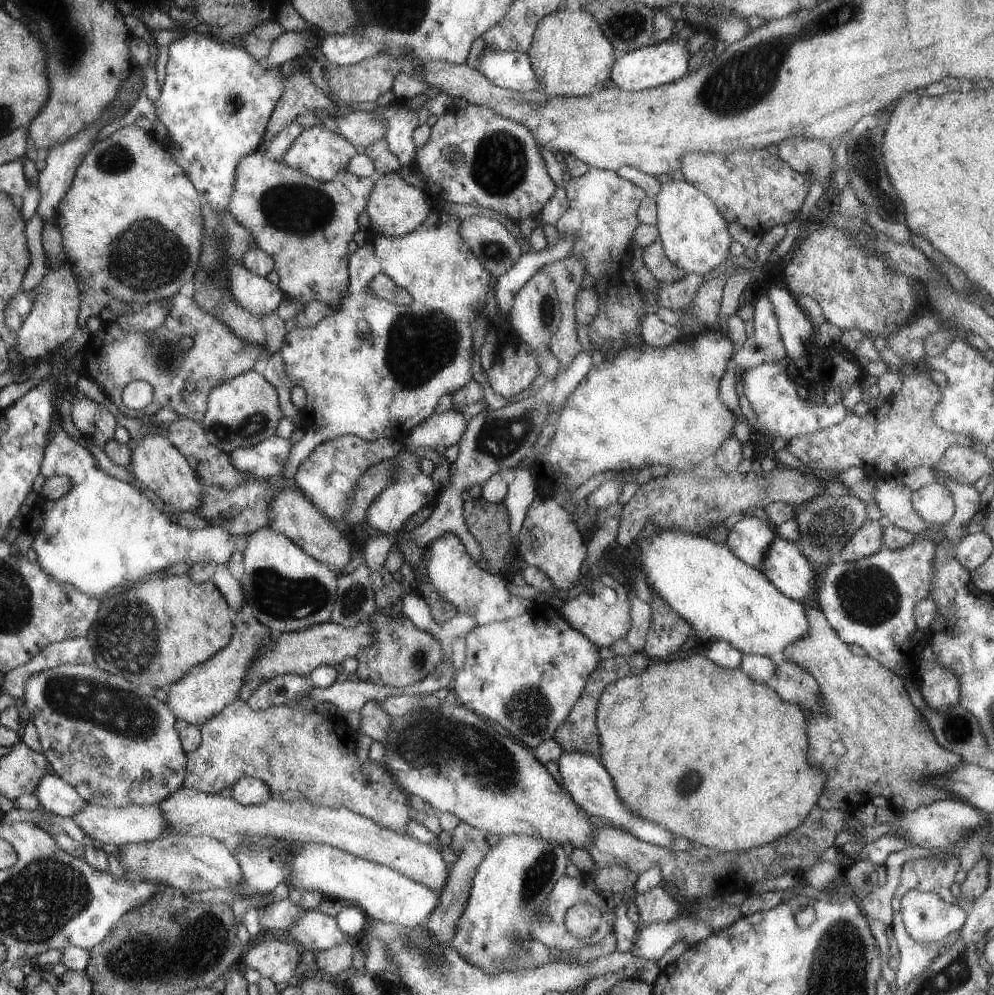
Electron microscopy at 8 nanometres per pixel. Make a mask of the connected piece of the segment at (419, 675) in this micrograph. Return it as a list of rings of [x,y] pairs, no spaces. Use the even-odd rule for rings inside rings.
[[[377,608],[371,614],[369,622],[371,622],[375,642],[365,650],[359,650],[354,656],[357,660],[354,673],[359,681],[403,688],[423,680],[441,662],[439,642],[429,632],[417,630],[403,613],[399,616],[389,616],[385,610]]]

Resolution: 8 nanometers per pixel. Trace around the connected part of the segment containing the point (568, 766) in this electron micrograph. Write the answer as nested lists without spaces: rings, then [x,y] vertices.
[[[563,751],[561,756],[554,762],[557,764],[564,790],[587,816],[599,816],[601,820],[609,822],[611,826],[617,826],[617,828],[625,830],[625,832],[631,834],[633,838],[637,838],[637,840],[641,840],[641,842],[645,842],[645,844],[651,844],[651,846],[659,846],[659,848],[663,848],[663,850],[673,851],[674,834],[671,834],[669,830],[665,830],[663,826],[659,826],[659,824],[641,820],[639,816],[631,814],[631,812],[627,810],[627,806],[617,798],[611,777],[595,756],[583,752]]]

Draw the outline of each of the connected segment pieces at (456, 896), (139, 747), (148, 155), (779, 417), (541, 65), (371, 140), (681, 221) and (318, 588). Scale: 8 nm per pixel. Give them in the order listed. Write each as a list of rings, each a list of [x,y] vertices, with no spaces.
[[[459,821],[457,826],[450,831],[450,834],[451,839],[449,846],[453,852],[457,854],[456,860],[447,874],[447,880],[445,881],[445,884],[443,884],[443,888],[441,888],[441,893],[437,898],[437,904],[435,904],[433,912],[426,918],[427,932],[429,932],[431,938],[435,938],[435,942],[439,943],[449,943],[451,936],[455,934],[455,922],[457,922],[457,919],[461,916],[461,912],[463,912],[463,908],[465,908],[471,881],[473,876],[475,876],[475,869],[483,860],[487,852],[489,852],[490,847],[485,841],[482,830],[473,828],[461,821]]]
[[[62,664],[39,672],[31,674],[27,678],[23,691],[23,702],[29,713],[29,720],[33,723],[38,734],[41,753],[45,756],[47,764],[51,770],[66,782],[79,794],[79,798],[86,804],[101,805],[103,807],[124,807],[125,805],[150,805],[161,802],[175,790],[182,786],[183,775],[185,772],[185,755],[183,752],[179,735],[175,732],[174,724],[176,718],[165,706],[164,702],[158,701],[153,696],[137,694],[137,685],[131,684],[119,676],[110,672],[99,670],[94,664]]]
[[[136,124],[123,126],[103,140],[99,140],[83,154],[79,166],[75,168],[73,181],[70,182],[67,194],[63,195],[63,202],[59,204],[59,216],[57,216],[57,233],[61,235],[63,252],[66,254],[67,264],[71,272],[75,275],[75,280],[79,284],[79,309],[89,311],[100,311],[107,307],[111,300],[116,299],[122,303],[130,303],[136,308],[145,305],[147,302],[158,301],[161,299],[171,299],[175,293],[184,291],[186,285],[193,278],[195,268],[197,268],[197,258],[199,258],[199,246],[201,246],[201,204],[202,201],[189,182],[189,179],[183,174],[183,171],[173,162],[170,154],[165,147],[160,145],[152,134],[141,130]]]
[[[758,364],[745,370],[738,380],[753,412],[755,432],[771,436],[771,438],[783,438],[789,442],[793,438],[813,434],[815,430],[829,428],[847,416],[848,409],[841,403],[827,406],[825,403],[813,404],[807,399],[803,400],[802,397],[798,397],[797,387],[782,364]]]
[[[567,7],[537,22],[526,53],[539,84],[536,90],[549,96],[578,97],[594,93],[608,85],[611,65],[616,59],[597,22],[585,10],[571,12]]]
[[[355,110],[343,116],[337,114],[334,121],[337,132],[355,148],[357,154],[367,150],[367,146],[379,143],[385,136],[383,122],[371,116],[371,112]]]
[[[667,180],[660,184],[656,194],[656,221],[658,240],[665,258],[684,270],[686,274],[707,274],[729,256],[731,238],[727,233],[725,220],[706,194],[683,180]]]
[[[269,527],[254,530],[246,536],[242,564],[240,569],[236,571],[236,577],[239,579],[239,586],[241,586],[243,598],[245,598],[245,604],[241,606],[241,610],[249,612],[257,622],[267,626],[272,634],[297,632],[308,626],[325,622],[330,618],[333,602],[335,602],[337,572],[307,556],[289,538],[285,538],[279,532],[273,532]]]

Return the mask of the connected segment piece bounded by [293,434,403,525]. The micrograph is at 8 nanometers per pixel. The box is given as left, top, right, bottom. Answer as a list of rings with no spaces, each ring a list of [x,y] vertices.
[[[345,434],[327,442],[321,442],[297,466],[293,476],[295,486],[301,490],[315,510],[325,514],[333,524],[341,525],[343,512],[351,502],[351,494],[357,486],[359,476],[375,463],[385,461],[394,456],[403,448],[397,440],[380,438],[366,441],[362,438]]]

